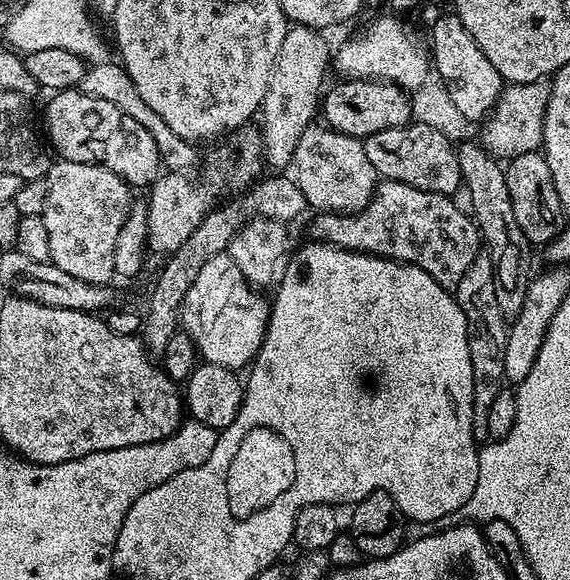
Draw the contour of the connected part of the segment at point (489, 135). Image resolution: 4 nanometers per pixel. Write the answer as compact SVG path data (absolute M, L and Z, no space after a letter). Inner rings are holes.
M514 82L506 85L492 110L480 123L479 141L488 154L498 160L508 160L532 150L540 151L544 140L544 116L547 112L550 83Z

